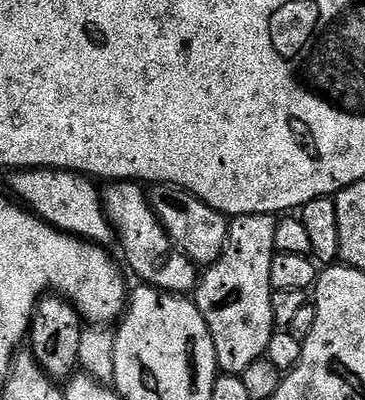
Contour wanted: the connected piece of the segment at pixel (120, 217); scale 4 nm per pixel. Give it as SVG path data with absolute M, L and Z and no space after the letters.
M113 182L106 188L109 189L101 192L101 204L113 227L116 243L121 243L121 252L129 263L128 271L133 271L142 285L158 288L161 292L192 293L199 279L198 265L173 245L165 227L151 210L146 189L137 182Z

